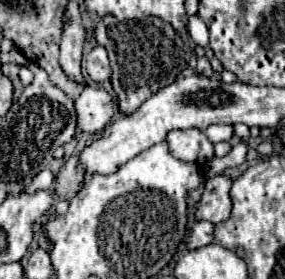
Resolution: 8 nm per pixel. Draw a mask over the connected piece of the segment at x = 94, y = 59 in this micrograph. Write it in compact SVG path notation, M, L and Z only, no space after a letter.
M94 47L86 57L86 71L94 81L110 79L110 63L104 47Z

